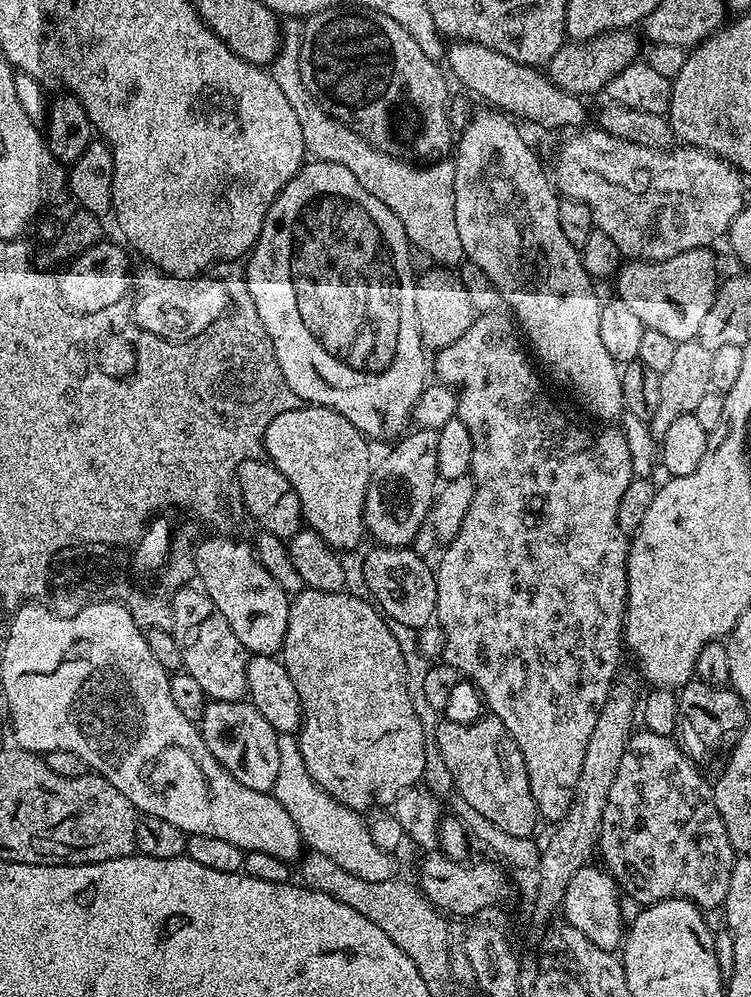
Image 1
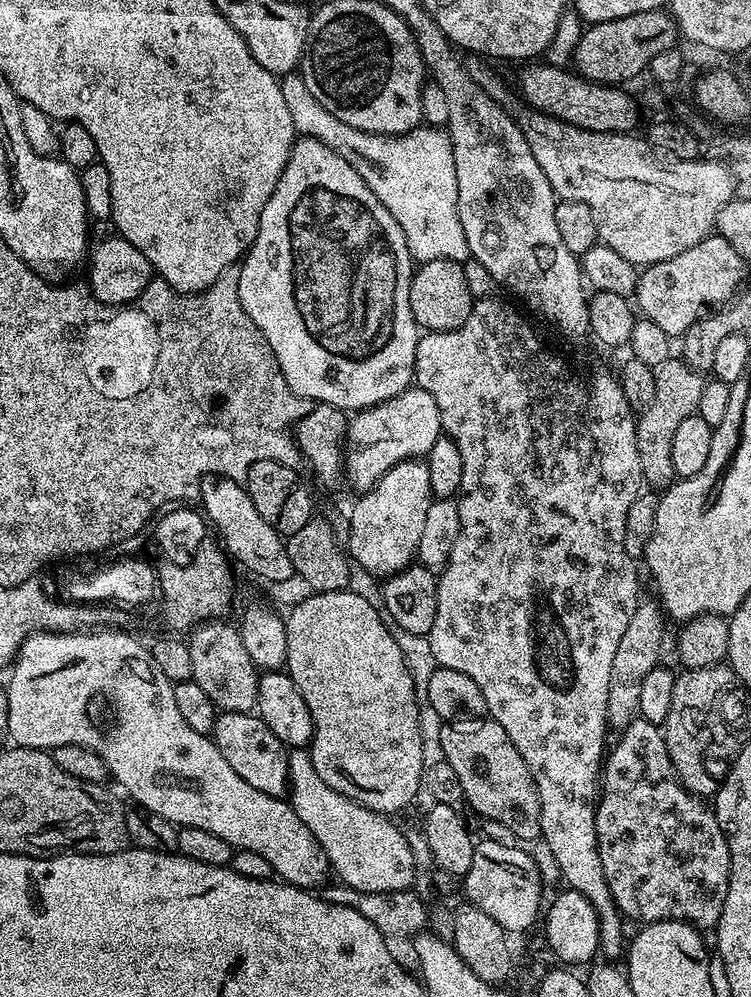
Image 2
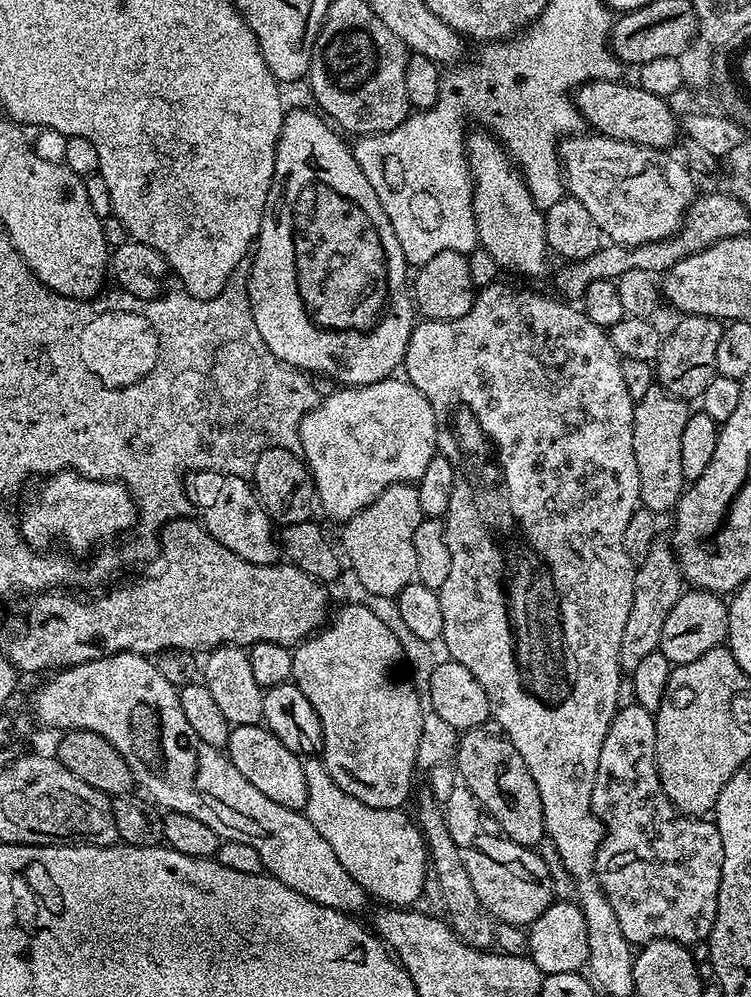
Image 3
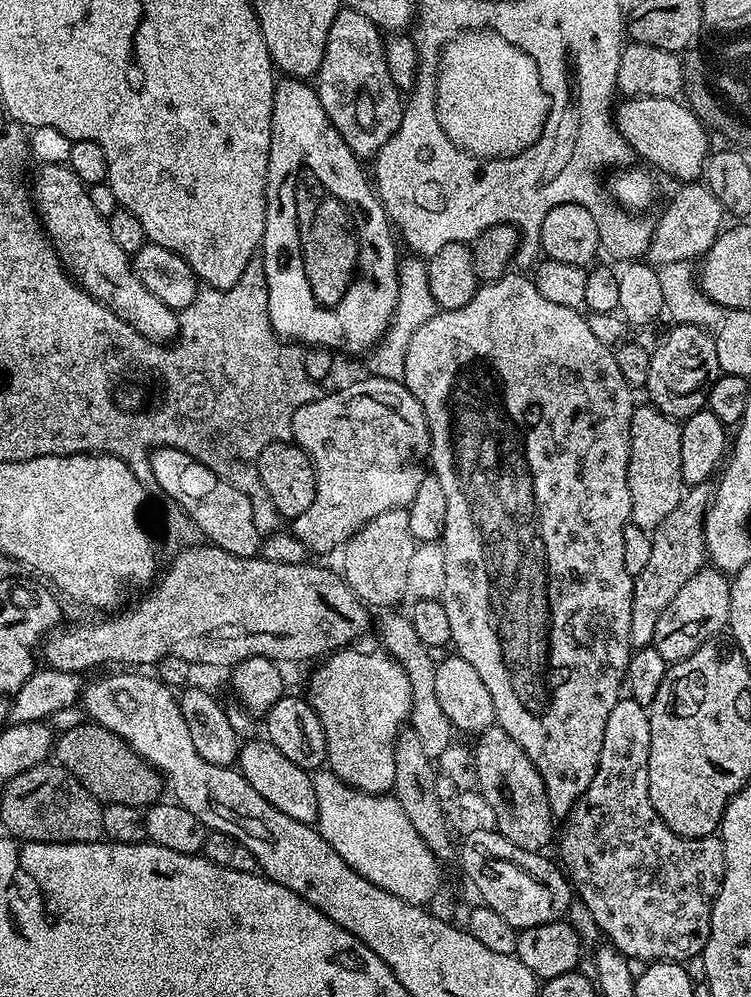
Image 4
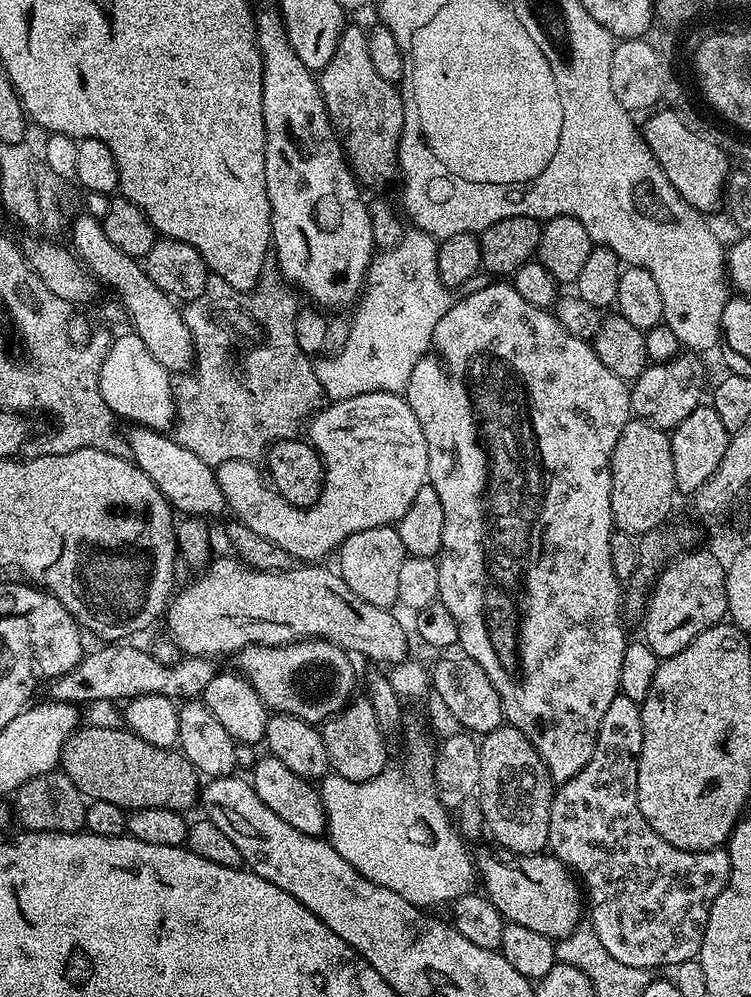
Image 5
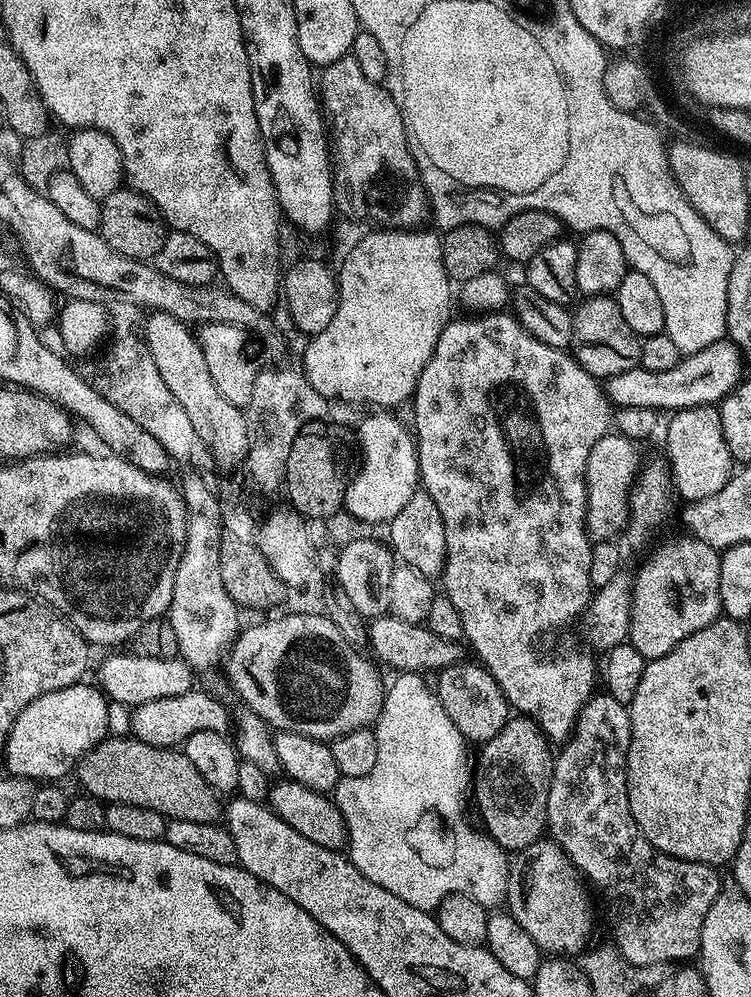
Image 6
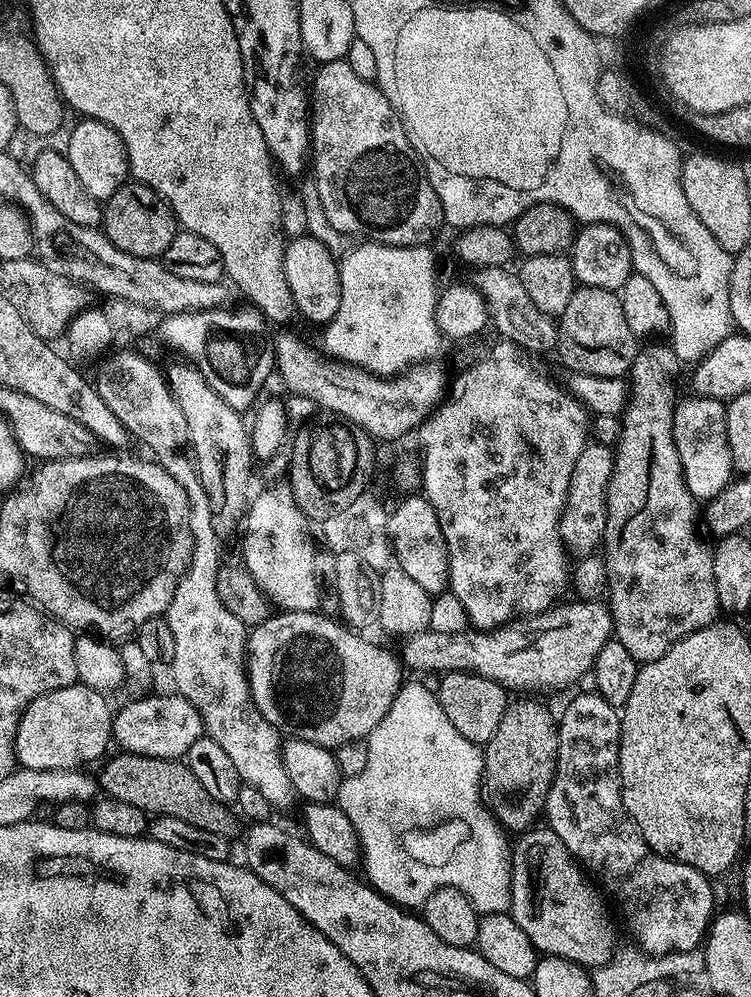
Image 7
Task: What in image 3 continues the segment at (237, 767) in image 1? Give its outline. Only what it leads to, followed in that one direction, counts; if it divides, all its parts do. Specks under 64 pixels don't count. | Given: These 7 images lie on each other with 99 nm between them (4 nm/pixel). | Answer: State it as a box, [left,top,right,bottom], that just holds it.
[226,724,306,810]

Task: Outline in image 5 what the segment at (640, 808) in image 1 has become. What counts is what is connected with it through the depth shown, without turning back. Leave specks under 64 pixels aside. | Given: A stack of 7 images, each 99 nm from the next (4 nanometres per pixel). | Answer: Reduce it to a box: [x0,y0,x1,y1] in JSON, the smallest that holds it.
[548,696,732,970]

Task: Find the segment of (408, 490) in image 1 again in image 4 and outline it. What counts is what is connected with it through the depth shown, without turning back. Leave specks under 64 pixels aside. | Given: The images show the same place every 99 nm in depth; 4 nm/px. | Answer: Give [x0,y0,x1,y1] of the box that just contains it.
[342,508,417,609]

